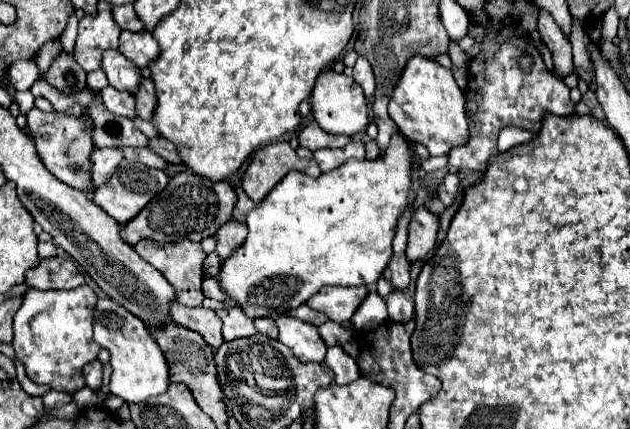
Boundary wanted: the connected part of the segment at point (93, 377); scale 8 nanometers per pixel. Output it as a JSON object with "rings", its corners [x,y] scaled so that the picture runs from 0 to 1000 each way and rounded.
{"rings":[[[148,839],[144,848],[138,848],[138,858],[132,858],[132,876],[138,886],[138,900],[144,909],[154,909],[160,900],[163,886],[163,853],[157,839]]]}

